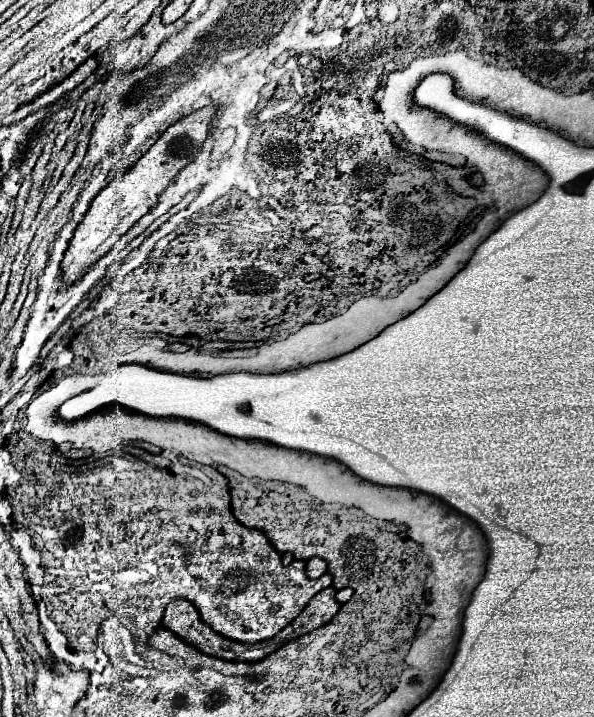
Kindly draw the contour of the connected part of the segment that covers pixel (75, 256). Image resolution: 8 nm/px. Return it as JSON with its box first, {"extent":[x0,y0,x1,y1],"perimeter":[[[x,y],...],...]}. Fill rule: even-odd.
{"extent":[61,108,213,284],"perimeter":[[[201,108],[177,124],[169,126],[165,134],[149,148],[149,152],[121,178],[109,182],[93,200],[89,212],[77,226],[73,240],[69,242],[69,252],[65,252],[65,260],[61,260],[61,276],[65,276],[65,284],[73,284],[85,274],[89,264],[95,264],[149,208],[157,202],[157,196],[165,190],[165,186],[177,176],[177,172],[191,162],[191,158],[199,152],[203,140],[207,138],[207,128],[213,118],[213,108]]]}

